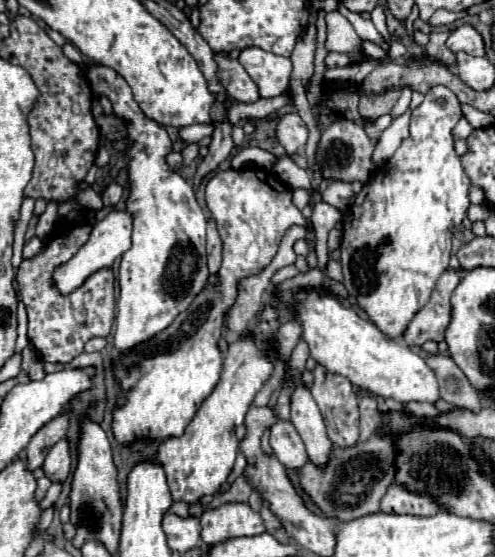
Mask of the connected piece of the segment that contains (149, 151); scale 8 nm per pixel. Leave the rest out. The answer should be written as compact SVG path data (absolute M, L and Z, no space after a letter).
M91 65L87 69L87 79L97 95L107 95L112 104L113 115L127 123L127 139L131 147L127 147L127 175L129 175L129 197L127 197L127 211L133 217L133 239L131 249L127 249L121 257L119 267L119 287L121 295L117 301L117 319L115 319L115 335L113 343L119 351L127 351L133 345L151 339L165 327L173 323L173 319L185 311L193 299L203 291L207 285L207 255L205 255L205 227L207 217L195 199L193 185L181 177L179 171L173 171L165 157L173 151L173 141L169 139L163 125L155 123L153 119L145 117L141 107L135 103L131 87L121 79L119 73L113 69L103 69L103 65Z

